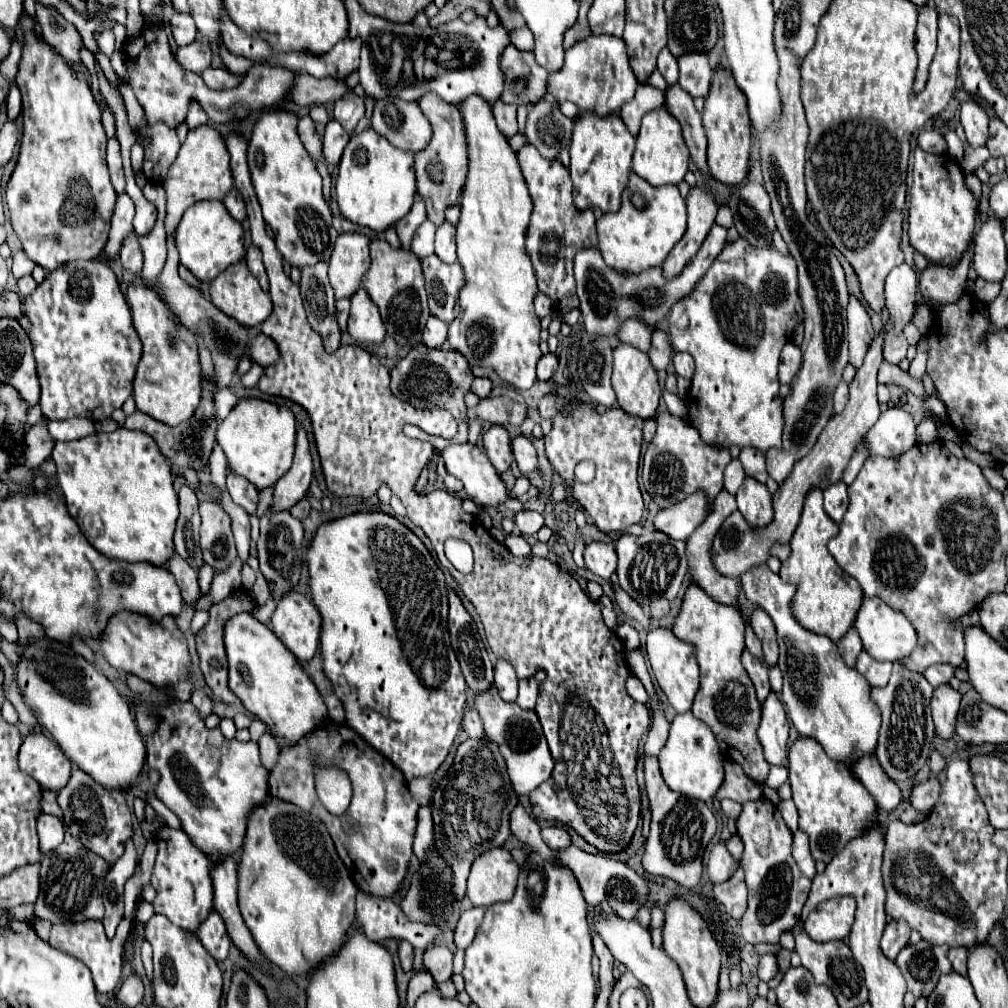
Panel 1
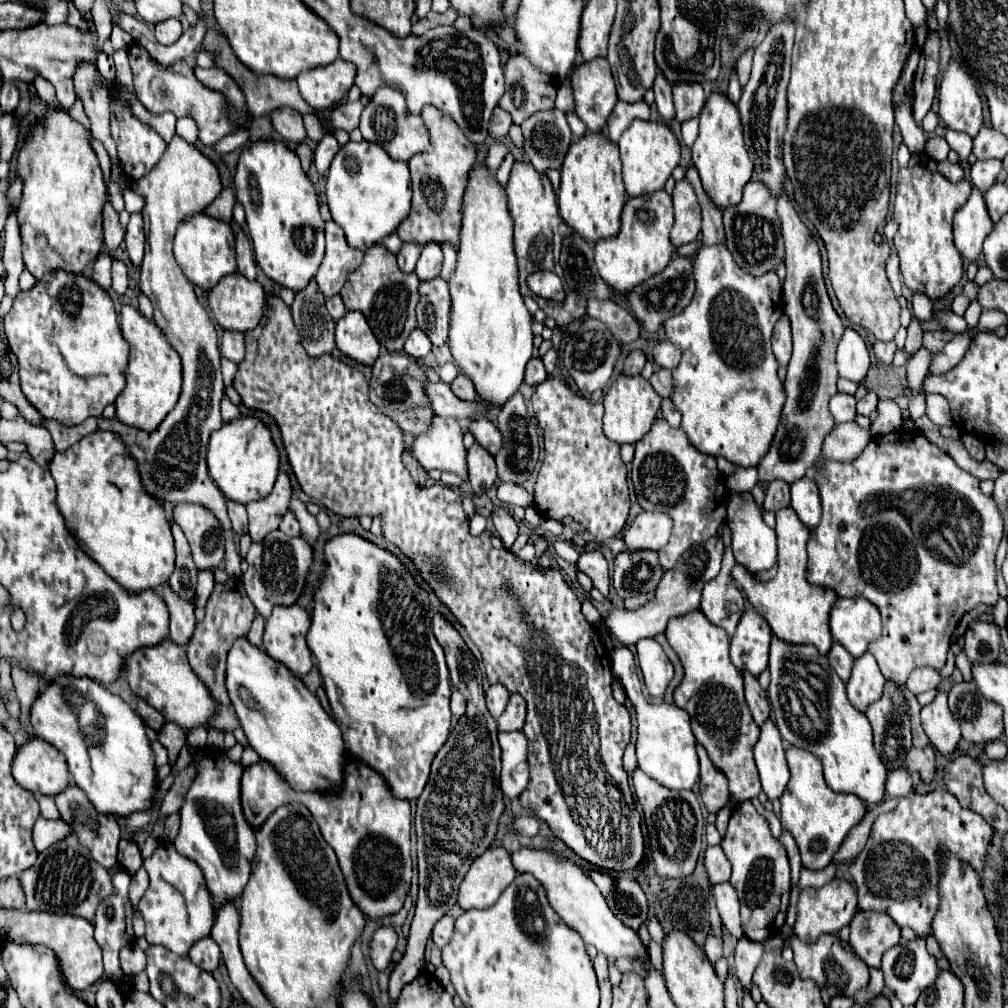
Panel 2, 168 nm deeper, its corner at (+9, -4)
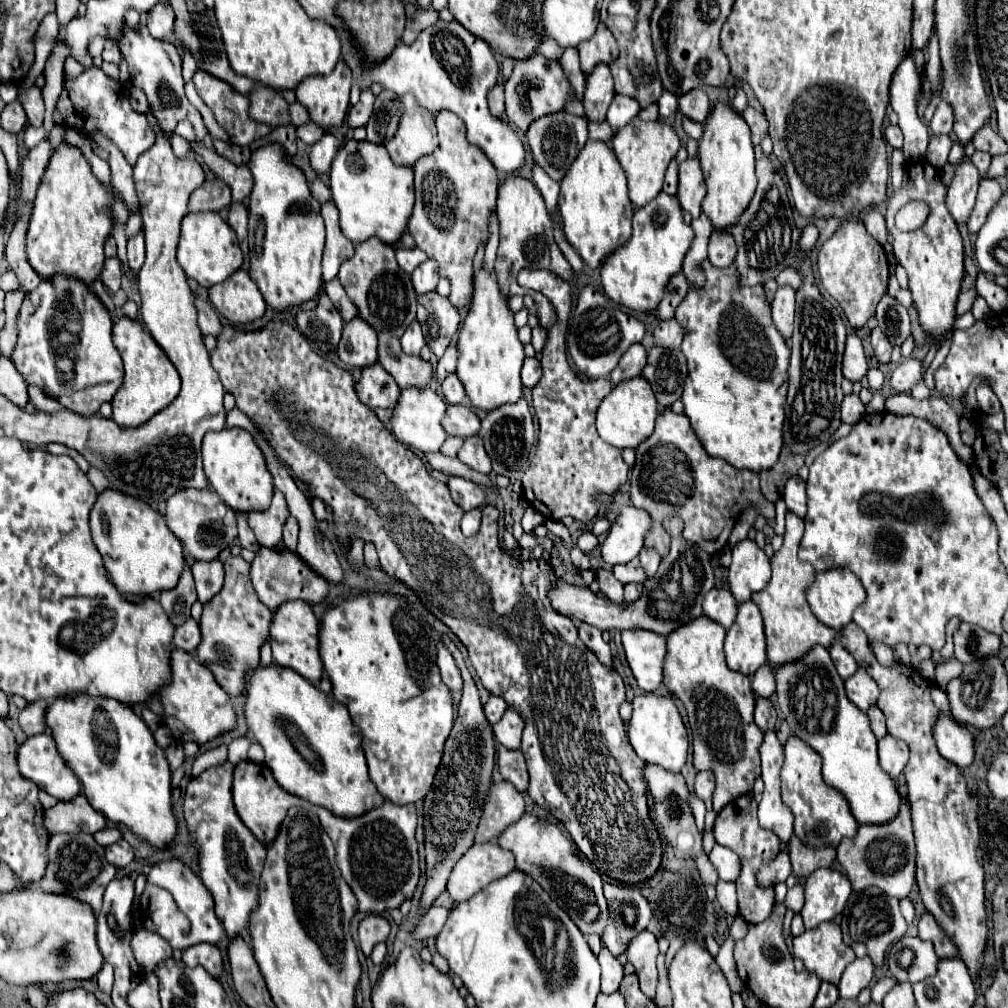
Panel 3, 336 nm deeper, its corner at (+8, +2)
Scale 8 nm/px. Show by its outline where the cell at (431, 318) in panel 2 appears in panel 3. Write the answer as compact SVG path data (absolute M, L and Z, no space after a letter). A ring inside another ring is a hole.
M437 292L421 294L417 304L417 320L423 328L427 346L435 352L435 356L443 356L459 328L459 310Z

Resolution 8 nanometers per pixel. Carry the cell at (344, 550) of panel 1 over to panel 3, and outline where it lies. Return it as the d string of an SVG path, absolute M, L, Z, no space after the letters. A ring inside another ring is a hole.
M367 590L341 600L341 604L331 606L323 614L319 626L319 654L333 684L333 698L347 706L351 720L359 726L369 778L377 790L393 804L423 800L431 788L445 738L453 726L453 700L439 674L437 640L433 632L421 622L405 596Z

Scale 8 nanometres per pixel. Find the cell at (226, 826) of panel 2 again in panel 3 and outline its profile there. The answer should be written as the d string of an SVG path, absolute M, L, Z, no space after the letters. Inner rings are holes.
M227 760L219 766L205 770L201 776L193 778L187 786L185 802L183 802L185 824L189 828L189 834L195 838L195 844L199 846L199 876L203 884L209 888L209 892L213 894L215 912L217 912L217 918L223 922L227 936L241 934L247 928L249 912L257 906L257 888L259 888L259 878L265 862L265 846L249 832L249 828L237 816L237 810L231 800L233 798L231 786L233 786L233 764Z

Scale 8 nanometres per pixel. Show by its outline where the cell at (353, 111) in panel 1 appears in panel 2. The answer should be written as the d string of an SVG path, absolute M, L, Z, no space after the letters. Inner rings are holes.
M344 102L344 104L338 104L334 108L332 116L330 116L330 122L332 122L334 128L352 132L354 128L358 128L358 120L360 120L362 110L364 110L362 102Z

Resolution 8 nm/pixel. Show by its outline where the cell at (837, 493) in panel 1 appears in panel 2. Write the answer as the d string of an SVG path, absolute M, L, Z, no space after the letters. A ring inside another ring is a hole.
M800 478L790 484L790 506L798 514L800 522L808 528L816 528L816 522L820 522L820 496L814 480Z

